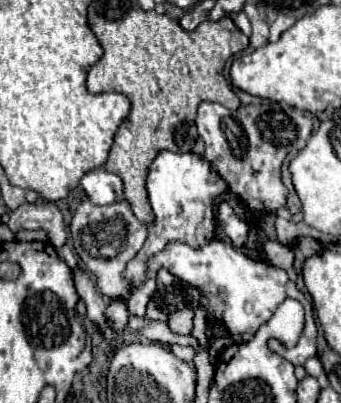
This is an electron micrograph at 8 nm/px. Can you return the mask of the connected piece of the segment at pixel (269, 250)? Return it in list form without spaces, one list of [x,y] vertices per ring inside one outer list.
[[[266,239],[264,241],[264,251],[266,251],[266,259],[276,265],[276,267],[282,267],[286,269],[286,273],[290,277],[296,277],[296,271],[294,271],[294,253],[288,245],[282,245],[280,241],[270,241]]]

